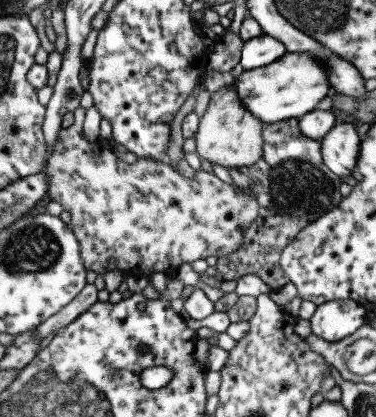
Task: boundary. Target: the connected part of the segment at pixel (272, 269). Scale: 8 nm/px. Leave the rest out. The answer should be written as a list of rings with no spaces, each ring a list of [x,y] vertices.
[[[290,118],[280,122],[263,125],[263,154],[262,158],[252,166],[238,168],[228,168],[232,180],[237,180],[237,186],[242,190],[254,192],[258,198],[260,210],[258,217],[242,239],[242,245],[230,255],[220,255],[218,257],[217,272],[221,274],[221,279],[238,280],[241,276],[255,274],[259,276],[272,290],[282,288],[288,284],[290,279],[282,270],[279,258],[282,250],[294,240],[296,234],[300,233],[308,224],[320,218],[324,213],[336,208],[344,196],[341,194],[341,187],[344,182],[340,176],[334,174],[322,160],[321,141],[302,136],[298,126],[299,118]]]

